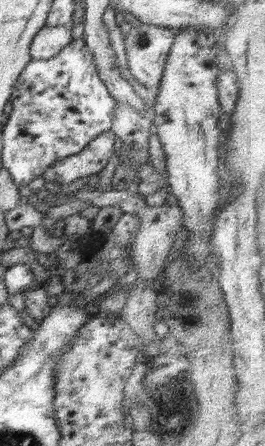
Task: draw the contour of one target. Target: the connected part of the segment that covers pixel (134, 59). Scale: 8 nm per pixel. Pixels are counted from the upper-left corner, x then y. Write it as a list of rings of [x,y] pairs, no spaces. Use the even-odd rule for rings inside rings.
[[[139,24],[124,36],[131,75],[148,90],[158,88],[167,56],[175,44],[175,30]]]

